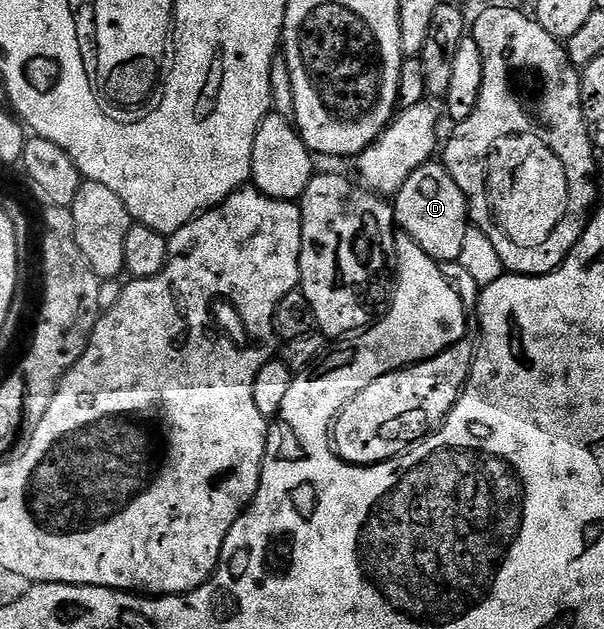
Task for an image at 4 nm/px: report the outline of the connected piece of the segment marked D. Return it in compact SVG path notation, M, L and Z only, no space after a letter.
M443 163L424 164L418 170L414 170L414 174L410 174L410 178L406 178L402 190L394 197L394 220L401 233L409 235L426 254L432 256L436 261L459 261L462 254L462 242L466 239L466 230L470 227L468 203L462 190L458 190L458 182L454 182L454 178L450 178Z

